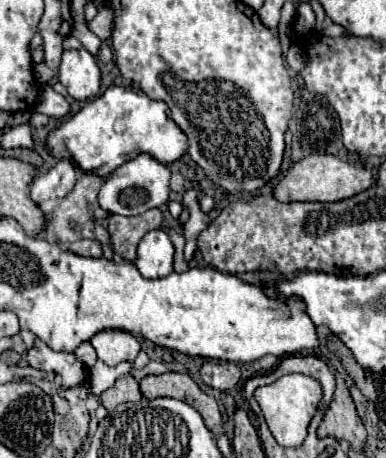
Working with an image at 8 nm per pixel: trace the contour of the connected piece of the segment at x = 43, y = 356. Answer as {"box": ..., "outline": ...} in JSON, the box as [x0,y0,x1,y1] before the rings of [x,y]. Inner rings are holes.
{"box":[26,338,86,390],"outline":[[[38,338],[34,340],[34,346],[26,352],[26,362],[36,370],[58,374],[62,378],[64,390],[86,384],[86,368],[74,354],[54,352]]]}

